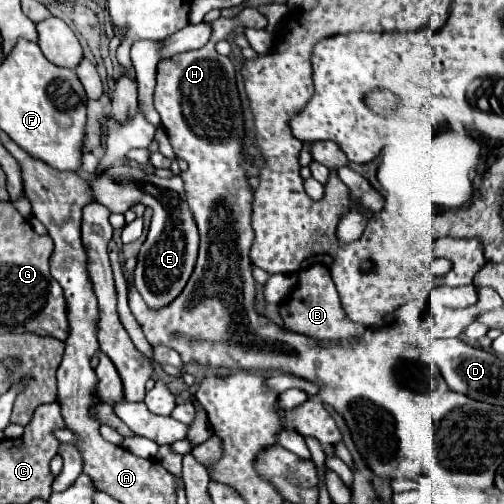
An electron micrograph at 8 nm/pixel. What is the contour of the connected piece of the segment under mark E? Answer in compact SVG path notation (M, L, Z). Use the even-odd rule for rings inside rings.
M113 165L99 175L89 175L87 181L93 201L109 207L111 213L117 213L117 201L137 201L153 209L153 221L161 223L161 237L151 239L151 243L141 249L141 261L137 261L137 291L151 309L173 303L193 273L199 247L199 231L187 207L181 177L175 175L171 179L161 179L143 173L139 167Z

